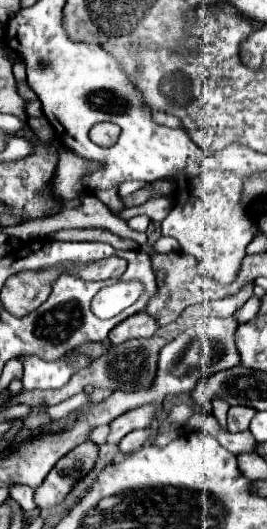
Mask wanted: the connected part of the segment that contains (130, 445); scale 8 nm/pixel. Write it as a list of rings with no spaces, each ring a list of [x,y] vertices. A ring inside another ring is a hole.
[[[150,429],[130,431],[130,433],[128,433],[120,443],[118,443],[118,447],[120,447],[120,451],[122,451],[124,455],[128,455],[128,453],[140,449],[146,441],[150,441],[150,437],[152,437],[152,431],[150,431]]]

